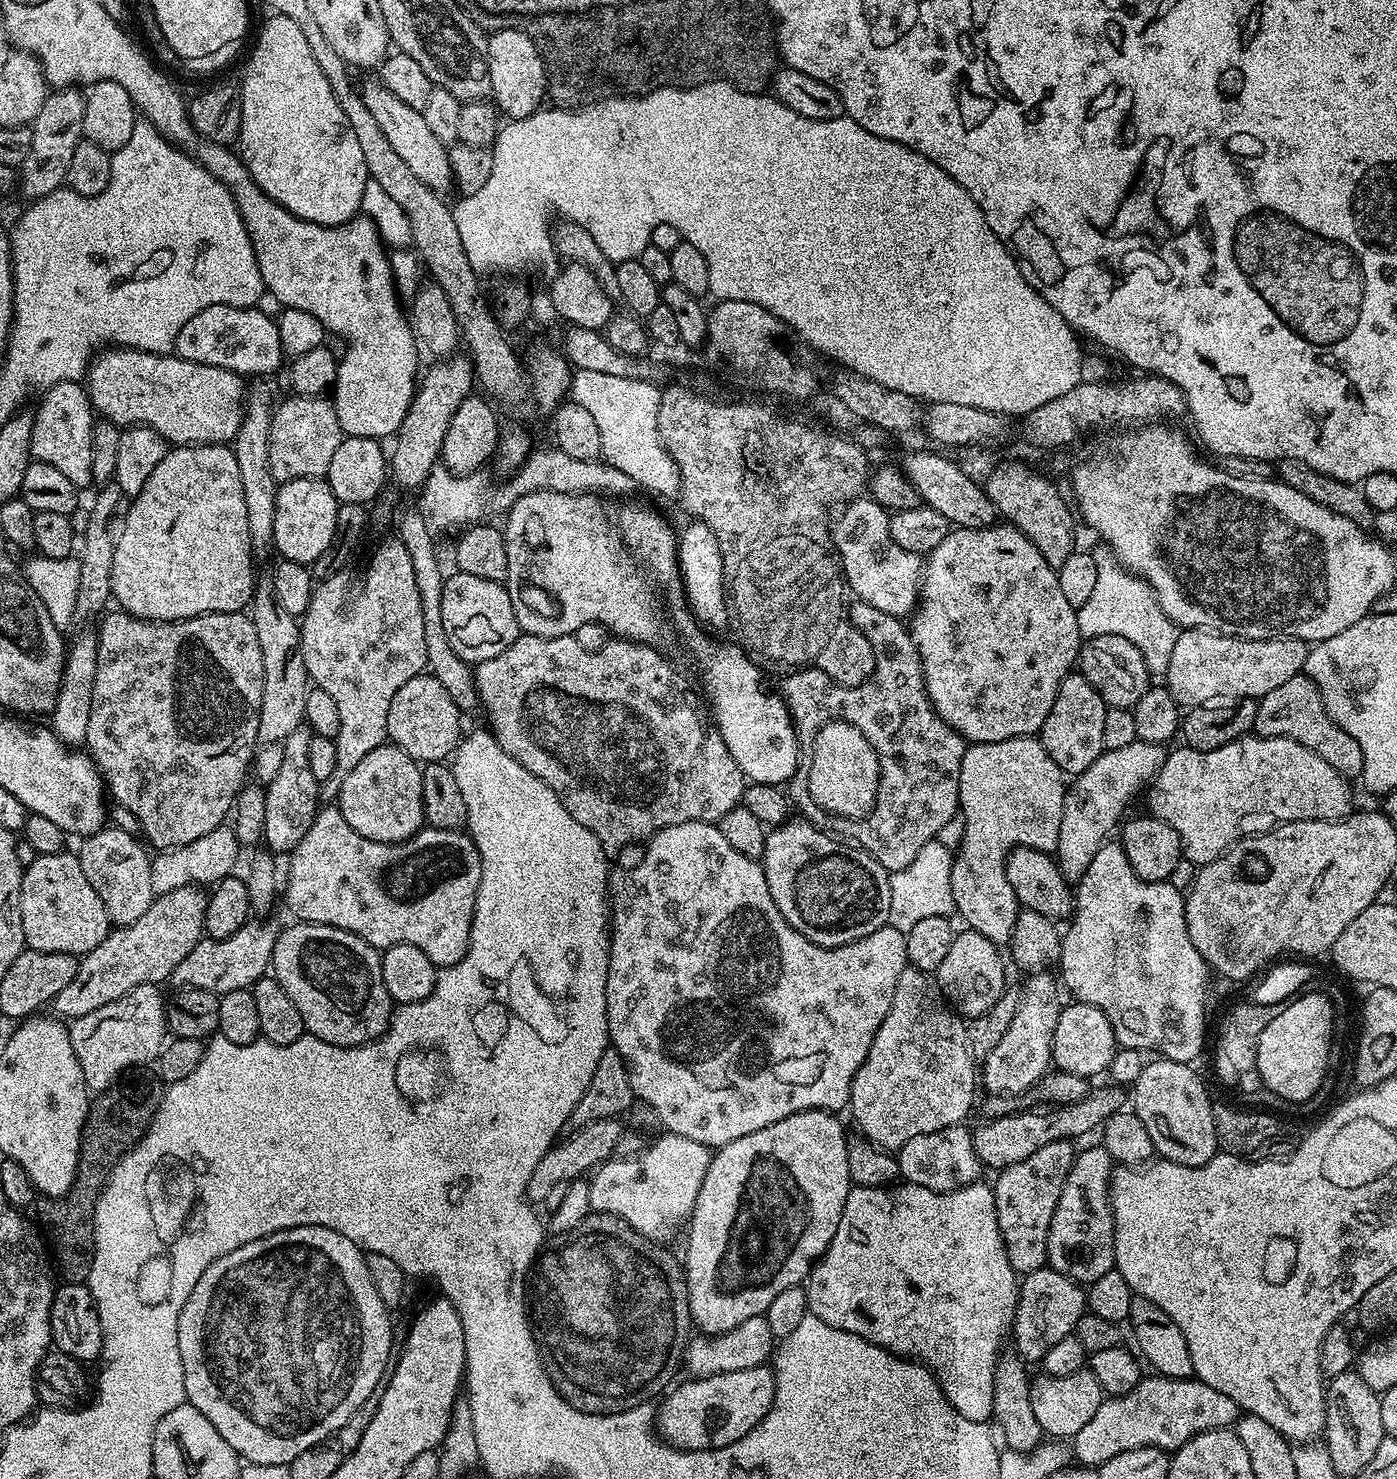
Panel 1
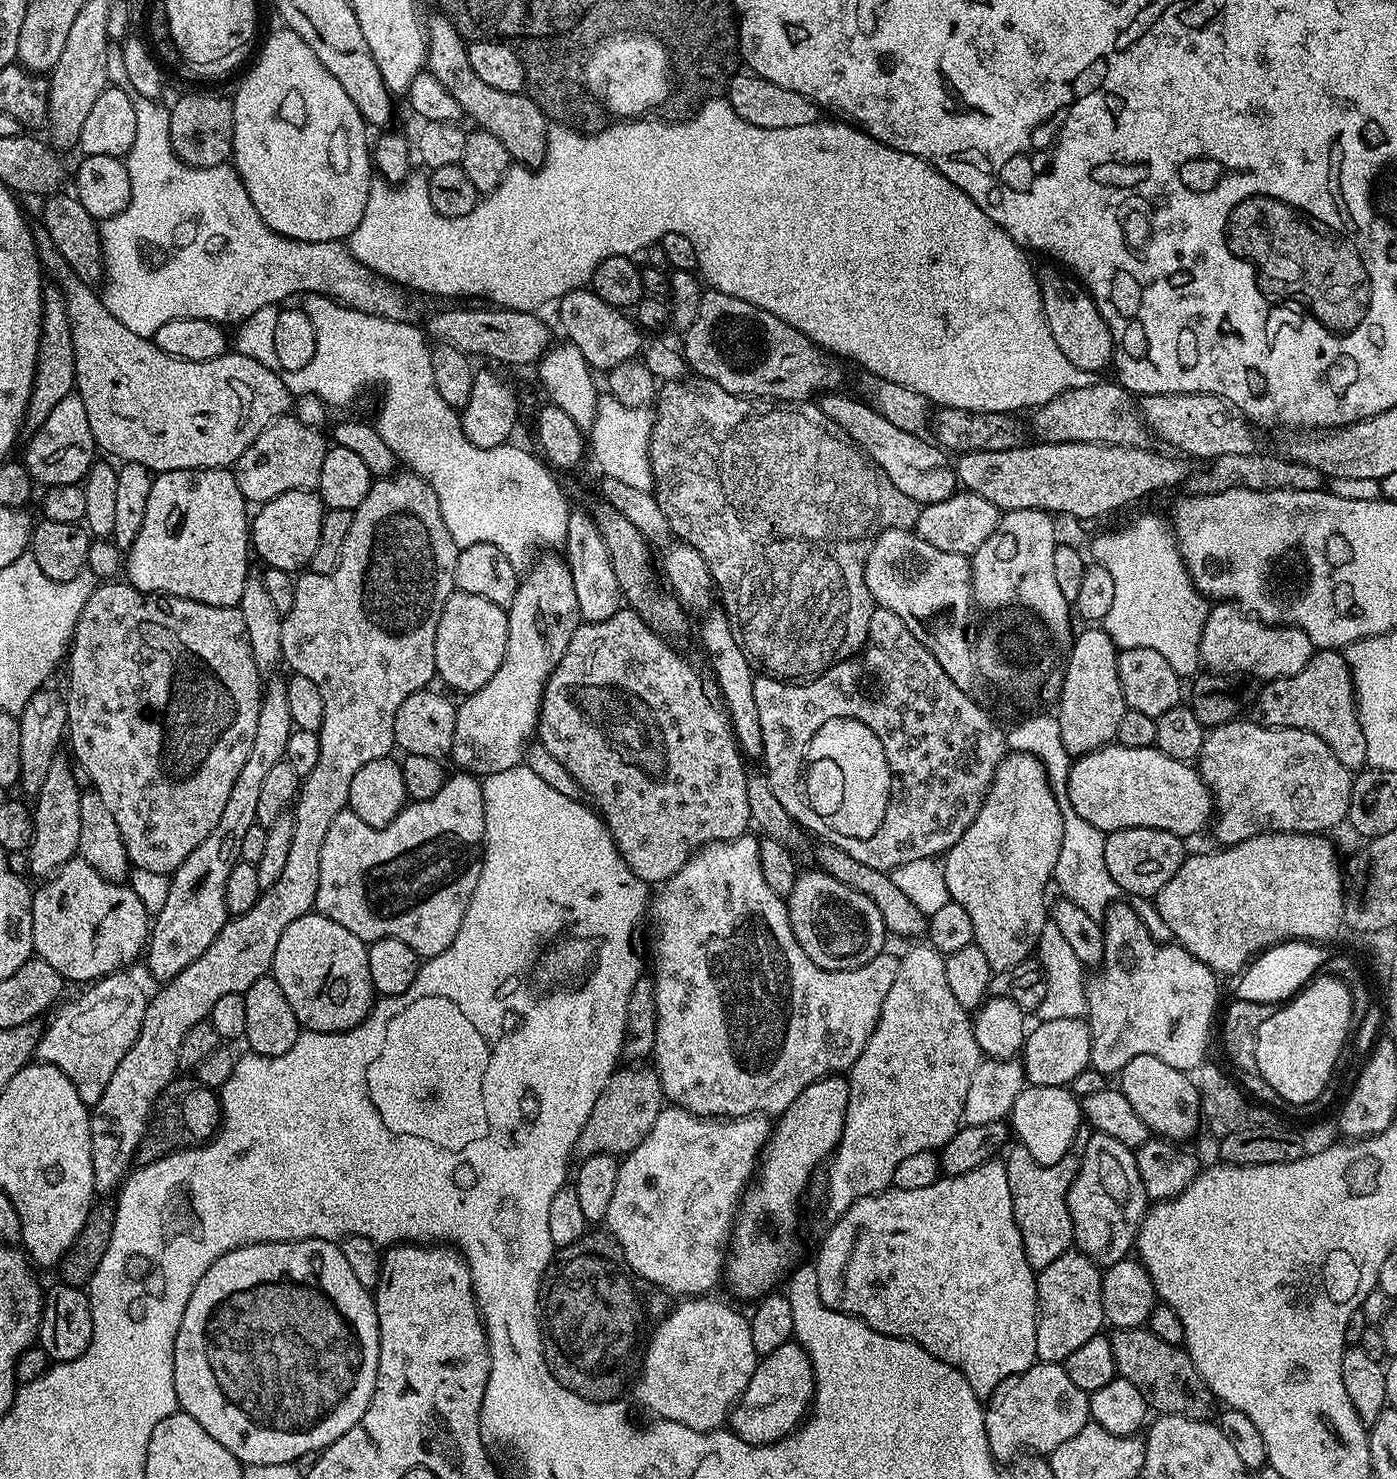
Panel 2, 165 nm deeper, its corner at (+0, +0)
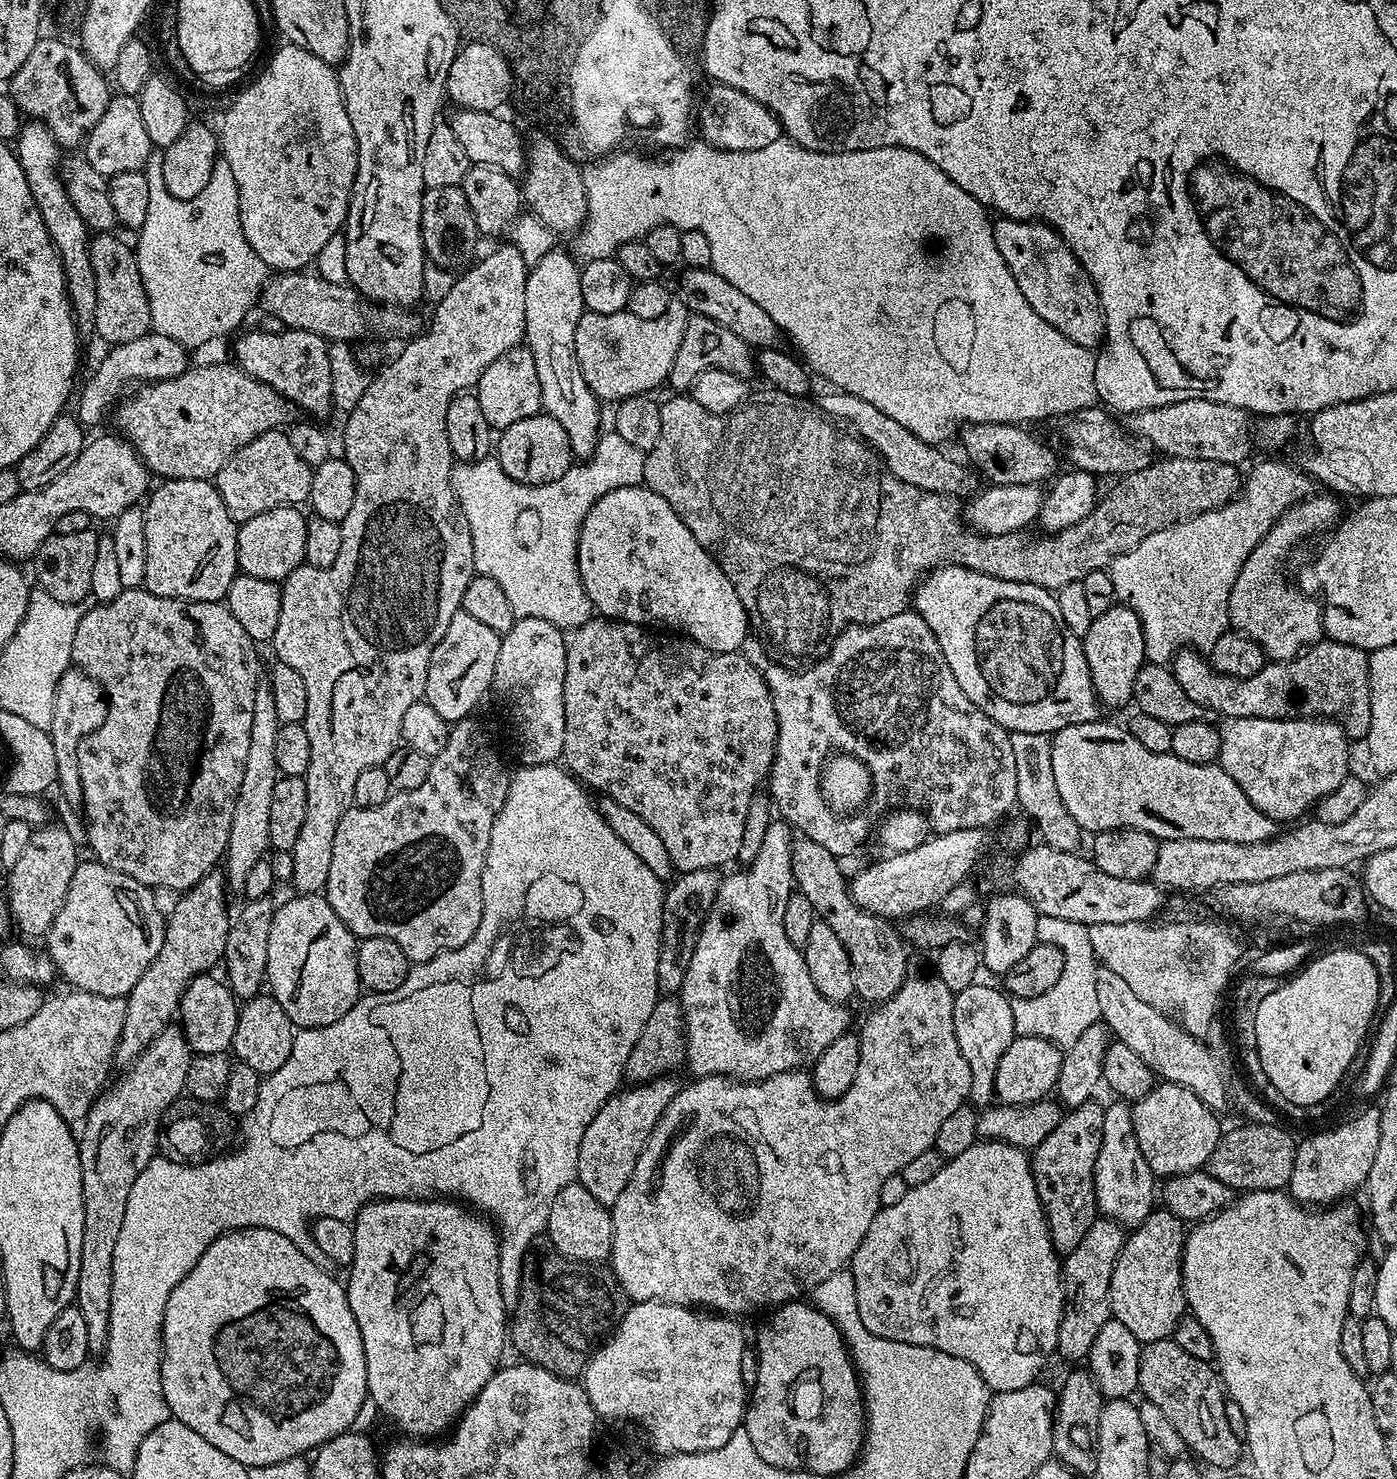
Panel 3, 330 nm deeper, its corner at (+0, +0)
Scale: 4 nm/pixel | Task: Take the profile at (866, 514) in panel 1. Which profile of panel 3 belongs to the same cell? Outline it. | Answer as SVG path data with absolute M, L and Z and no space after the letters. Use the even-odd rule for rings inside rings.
M945 564L943 568L933 568L931 572L927 573L923 582L917 583L914 589L914 610L935 634L938 646L946 658L946 666L950 666L950 674L954 674L958 686L962 686L962 694L966 694L966 698L970 698L970 702L974 702L974 706L978 706L978 710L982 710L982 714L986 714L994 722L998 722L998 726L1002 726L1007 732L1051 734L1066 726L1101 719L1102 712L1100 712L1099 702L1096 701L1096 688L1092 685L1093 665L1086 662L1081 637L1074 635L1066 626L1066 622L1062 622L1062 613L1058 611L1058 602L1049 589L1039 588L1033 584L1010 582L962 566Z

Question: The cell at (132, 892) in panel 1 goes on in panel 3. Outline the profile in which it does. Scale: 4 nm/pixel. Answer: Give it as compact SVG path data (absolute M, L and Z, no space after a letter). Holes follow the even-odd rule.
M72 666L62 674L58 682L58 690L54 694L54 722L50 722L49 735L54 746L54 762L56 763L56 781L60 786L60 796L70 807L79 809L84 802L82 790L82 774L78 774L78 746L86 734L98 730L102 722L106 722L108 698L104 687L94 678L90 678L79 668Z

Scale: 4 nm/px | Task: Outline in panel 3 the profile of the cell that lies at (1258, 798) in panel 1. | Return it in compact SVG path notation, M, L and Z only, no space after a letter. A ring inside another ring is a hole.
M1238 718L1237 720L1232 720L1229 725L1229 728L1225 727L1220 734L1220 759L1218 763L1220 767L1226 770L1226 774L1230 774L1230 778L1234 778L1234 782L1238 782L1242 794L1246 794L1246 798L1250 798L1250 802L1254 802L1254 806L1258 806L1258 810L1262 810L1262 814L1266 814L1272 820L1277 822L1283 822L1283 820L1292 820L1288 822L1299 821L1305 814L1311 813L1315 809L1317 802L1322 798L1326 798L1326 794L1338 790L1338 786L1342 786L1344 779L1350 775L1350 768L1348 768L1348 747L1350 747L1350 741L1344 729L1339 724L1335 724L1333 720L1323 718L1293 718L1290 720Z

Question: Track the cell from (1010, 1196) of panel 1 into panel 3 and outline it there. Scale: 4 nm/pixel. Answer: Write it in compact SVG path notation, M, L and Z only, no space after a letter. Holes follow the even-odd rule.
M1096 1098L1087 1100L1082 1102L1082 1106L1065 1111L1058 1126L1054 1127L1054 1132L1030 1152L1032 1177L1036 1179L1036 1189L1048 1219L1052 1244L1060 1254L1072 1252L1074 1246L1082 1242L1086 1230L1090 1230L1092 1223L1098 1219L1094 1194L1094 1170L1098 1162L1098 1150L1102 1146L1102 1118L1105 1110L1105 1105L1099 1104L1098 1100Z

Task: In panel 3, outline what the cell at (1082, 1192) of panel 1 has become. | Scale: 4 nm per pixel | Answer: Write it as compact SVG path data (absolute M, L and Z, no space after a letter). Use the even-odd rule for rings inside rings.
M1124 1102L1115 1103L1112 1105L1109 1103L1105 1107L1102 1118L1102 1146L1098 1150L1098 1162L1094 1170L1094 1194L1099 1215L1103 1219L1113 1220L1114 1223L1131 1230L1138 1227L1154 1211L1152 1199L1157 1199L1158 1184L1156 1186L1157 1181L1154 1179L1154 1173L1150 1170L1146 1158L1142 1158L1142 1150L1138 1150L1138 1138L1134 1134L1131 1107Z

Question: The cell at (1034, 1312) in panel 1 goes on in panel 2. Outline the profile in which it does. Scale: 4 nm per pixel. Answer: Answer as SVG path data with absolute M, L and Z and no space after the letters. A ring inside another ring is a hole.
M1078 1250L1062 1253L1036 1277L1036 1358L1041 1364L1063 1364L1078 1346L1101 1335L1106 1321L1102 1310L1101 1269Z

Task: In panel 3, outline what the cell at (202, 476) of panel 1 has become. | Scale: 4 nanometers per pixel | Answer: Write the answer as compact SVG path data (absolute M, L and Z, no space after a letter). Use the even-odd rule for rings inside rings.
M164 480L155 488L156 485L151 489L150 495L143 505L144 521L146 522L146 578L144 579L144 587L149 592L175 600L223 601L230 590L230 582L234 582L234 578L238 575L236 562L236 551L238 550L236 529L238 524L237 521L233 520L230 510L226 510L226 502L222 502L222 494L216 489L212 480Z

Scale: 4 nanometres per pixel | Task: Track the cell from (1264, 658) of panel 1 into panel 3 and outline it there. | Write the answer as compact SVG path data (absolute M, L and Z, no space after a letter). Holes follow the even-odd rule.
M1313 494L1298 502L1250 550L1250 558L1242 562L1238 578L1230 590L1229 625L1235 631L1248 636L1264 652L1269 661L1292 660L1301 652L1308 651L1324 636L1324 610L1319 599L1300 591L1295 583L1288 581L1284 563L1288 555L1304 540L1307 532L1327 533L1341 519L1340 504L1335 495Z

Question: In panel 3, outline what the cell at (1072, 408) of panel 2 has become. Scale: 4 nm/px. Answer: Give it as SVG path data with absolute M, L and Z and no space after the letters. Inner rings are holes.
M1190 398L1186 402L1174 402L1131 413L1127 420L1127 431L1141 440L1147 440L1157 453L1165 457L1194 458L1240 466L1254 452L1254 428L1249 413L1229 404Z

